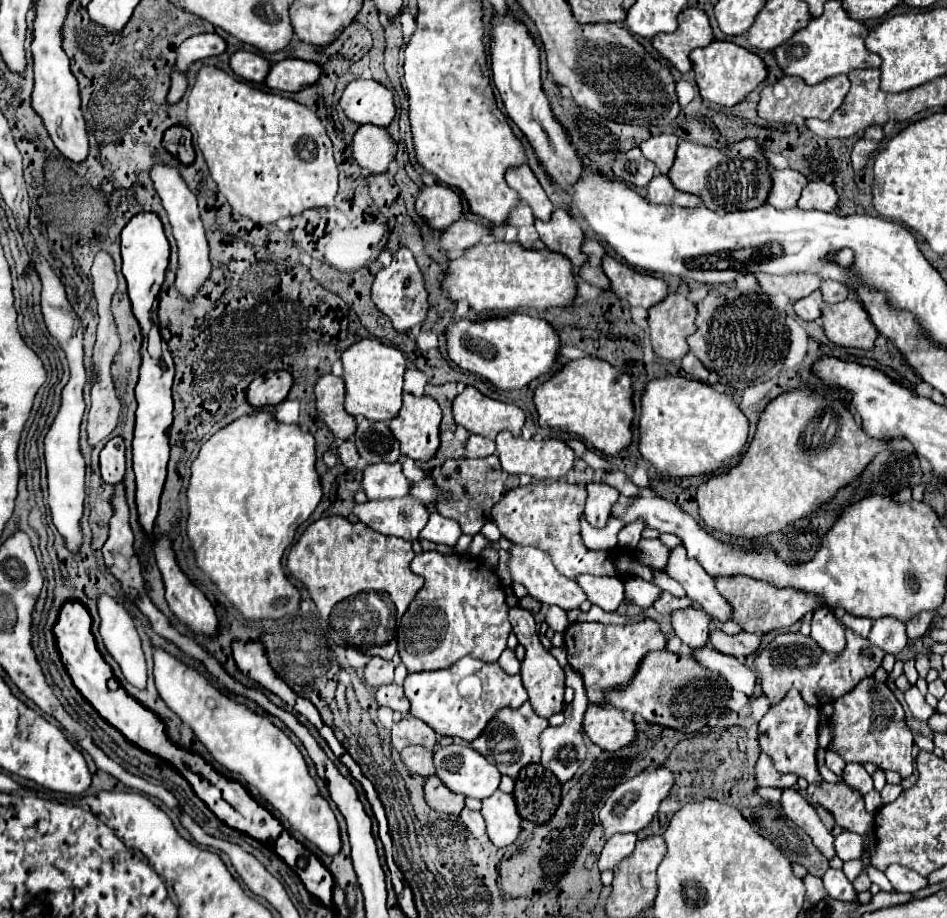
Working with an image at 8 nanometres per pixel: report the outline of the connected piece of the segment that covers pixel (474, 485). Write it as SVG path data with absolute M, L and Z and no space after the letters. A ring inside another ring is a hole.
M496 456L488 458L462 458L462 460L448 460L442 464L438 476L434 476L434 484L442 494L438 496L438 514L446 518L454 518L464 534L478 534L480 528L490 520L490 510L494 504L502 500L506 494L504 482L506 474L502 474L500 462Z

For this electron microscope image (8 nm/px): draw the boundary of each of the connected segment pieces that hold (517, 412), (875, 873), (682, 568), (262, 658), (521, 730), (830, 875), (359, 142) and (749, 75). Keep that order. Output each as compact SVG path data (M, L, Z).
M466 386L464 392L454 398L452 408L454 408L454 422L458 426L464 426L470 434L480 434L480 436L488 436L488 438L494 438L502 430L508 430L514 436L520 436L520 430L526 420L524 412L516 404L504 404L504 402L492 400L492 398L480 394L474 386Z
M868 866L868 876L870 876L870 880L872 880L874 884L878 884L882 890L886 890L886 892L892 892L892 890L894 890L892 884L890 884L890 880L884 876L884 872L876 870L874 866Z
M678 546L672 550L668 566L666 566L666 574L678 580L684 586L688 598L698 602L712 618L720 622L732 620L730 602L716 590L714 580L706 574L700 562L686 556L684 546Z
M234 640L232 642L232 654L234 654L234 660L236 660L236 664L238 664L238 668L248 676L248 678L252 678L252 680L256 680L258 684L262 684L266 690L270 690L270 692L274 692L276 696L280 696L286 704L290 704L296 712L300 712L300 714L304 714L316 728L318 728L318 732L320 732L320 736L326 740L329 747L336 757L342 756L342 754L346 753L344 746L338 741L336 736L334 736L334 732L332 732L332 728L329 728L322 722L322 718L320 718L320 714L318 714L318 710L316 710L316 706L310 702L310 700L306 700L306 698L300 698L282 678L278 678L276 676L276 672L272 670L272 666L270 666L270 660L268 660L268 656L266 656L266 648L264 648L264 644L260 644L260 642L244 642L244 640Z
M526 702L518 710L510 710L510 708L500 710L498 718L494 718L494 722L490 722L490 726L486 726L486 734L482 734L482 738L476 738L470 746L474 750L478 750L488 762L492 762L500 774L506 774L512 780L516 780L524 766L528 766L532 762L540 762L542 752L540 752L538 738L546 726L548 726L548 720L534 714L532 706Z
M828 868L826 874L822 876L822 882L828 890L828 894L836 900L844 900L844 902L854 902L856 900L856 890L852 888L852 882L844 876L842 870L834 870Z
M362 124L354 134L352 154L356 162L370 174L384 174L396 156L396 142L386 128Z
M714 40L706 48L692 50L690 60L692 60L692 70L696 74L700 96L720 106L734 106L742 102L766 78L766 66L762 58L758 58L756 54L748 52L742 46L736 46L734 42Z

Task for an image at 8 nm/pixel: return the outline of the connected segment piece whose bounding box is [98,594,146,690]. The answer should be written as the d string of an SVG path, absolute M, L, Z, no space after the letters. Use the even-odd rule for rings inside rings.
M100 594L100 598L98 598L98 614L100 614L100 634L104 638L104 646L108 648L112 658L118 662L124 678L132 686L144 690L146 688L146 662L144 662L144 652L142 652L140 636L136 632L132 616L110 594Z

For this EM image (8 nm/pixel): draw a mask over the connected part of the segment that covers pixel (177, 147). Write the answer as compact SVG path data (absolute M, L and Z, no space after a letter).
M172 126L164 134L164 148L178 158L182 164L194 162L194 148L192 148L192 134L186 126Z

